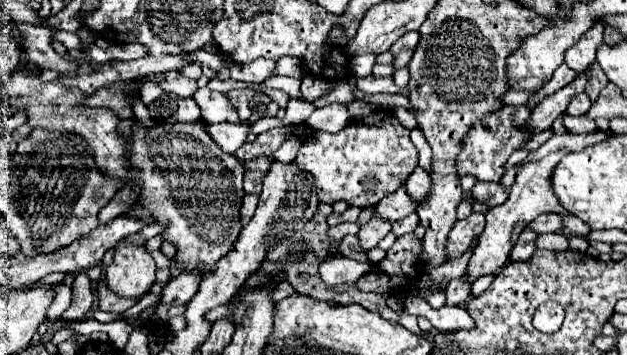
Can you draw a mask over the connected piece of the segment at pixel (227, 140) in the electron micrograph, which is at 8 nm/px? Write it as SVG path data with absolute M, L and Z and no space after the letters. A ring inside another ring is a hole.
M250 121L218 123L218 125L208 125L208 133L222 147L222 151L234 153L238 147L242 147L242 143L246 143L250 127L252 127Z

